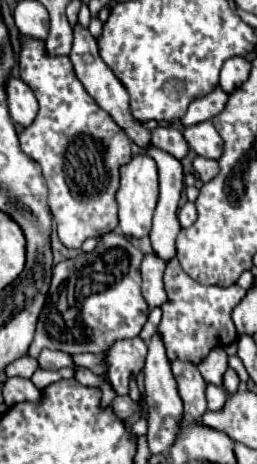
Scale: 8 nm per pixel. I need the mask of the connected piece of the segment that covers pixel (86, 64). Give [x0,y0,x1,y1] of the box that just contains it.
[70,23,152,149]

